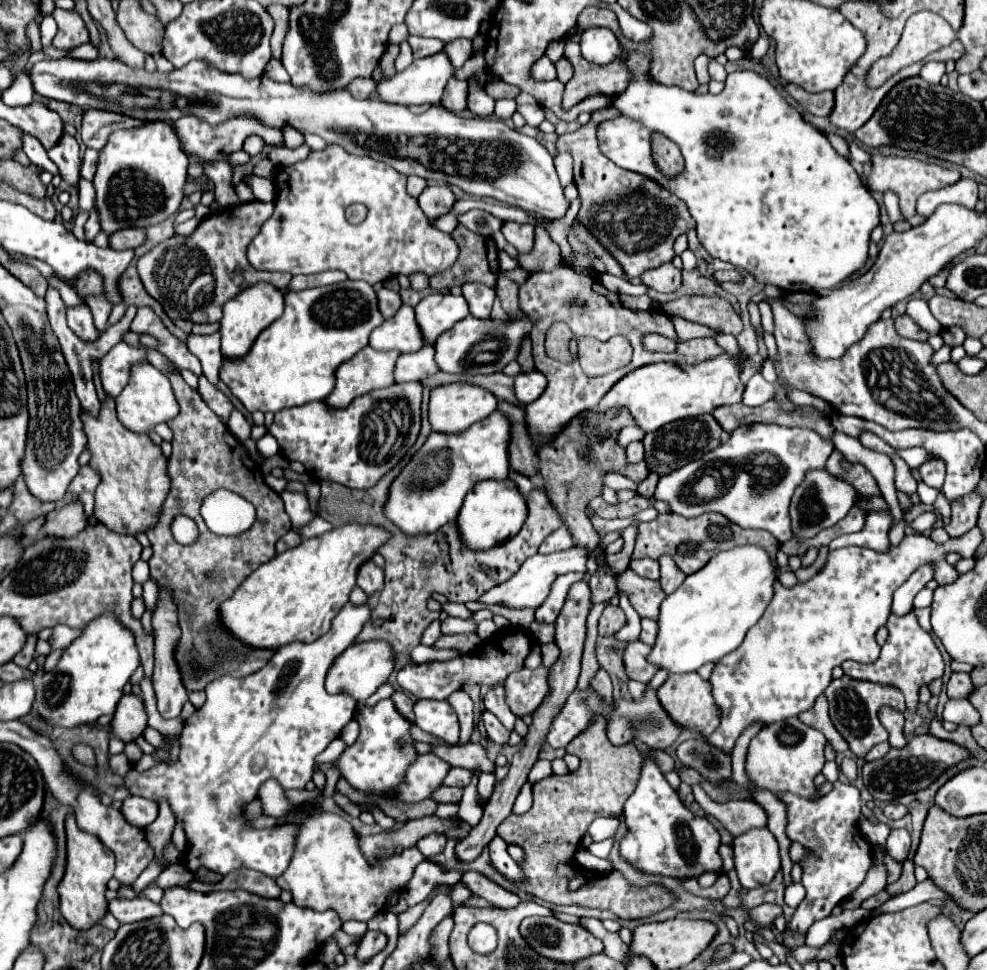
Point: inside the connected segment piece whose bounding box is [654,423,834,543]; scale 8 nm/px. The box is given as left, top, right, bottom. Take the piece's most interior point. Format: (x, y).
(751, 478)

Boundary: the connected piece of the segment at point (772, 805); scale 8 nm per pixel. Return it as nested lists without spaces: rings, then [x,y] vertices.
[[[758,791],[754,795],[754,799],[766,809],[768,813],[768,829],[772,831],[772,835],[776,837],[778,845],[780,845],[780,859],[782,859],[782,873],[784,873],[784,885],[792,885],[792,861],[788,855],[788,849],[792,845],[790,837],[786,835],[786,825],[788,825],[788,811],[786,811],[786,803],[780,801],[778,797],[774,797],[768,791]]]

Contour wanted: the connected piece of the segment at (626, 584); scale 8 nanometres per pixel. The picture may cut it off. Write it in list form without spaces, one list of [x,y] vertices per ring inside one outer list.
[[[626,569],[616,575],[616,583],[618,583],[618,595],[626,595],[640,617],[658,619],[660,603],[666,597],[658,581],[640,577],[632,569]]]

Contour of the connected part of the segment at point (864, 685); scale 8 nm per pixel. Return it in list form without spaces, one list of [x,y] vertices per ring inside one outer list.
[[[848,675],[834,679],[832,685],[828,685],[828,689],[824,691],[824,695],[828,697],[828,703],[830,703],[830,719],[832,719],[834,727],[848,741],[852,753],[860,755],[860,757],[864,757],[876,743],[886,741],[886,729],[882,727],[882,723],[876,717],[878,709],[882,705],[890,705],[898,711],[906,709],[904,695],[894,685],[878,685],[872,681],[852,679]]]

